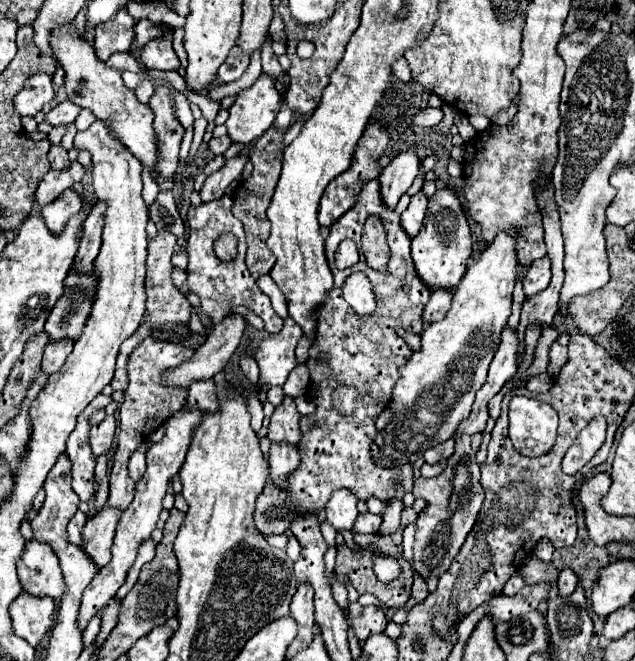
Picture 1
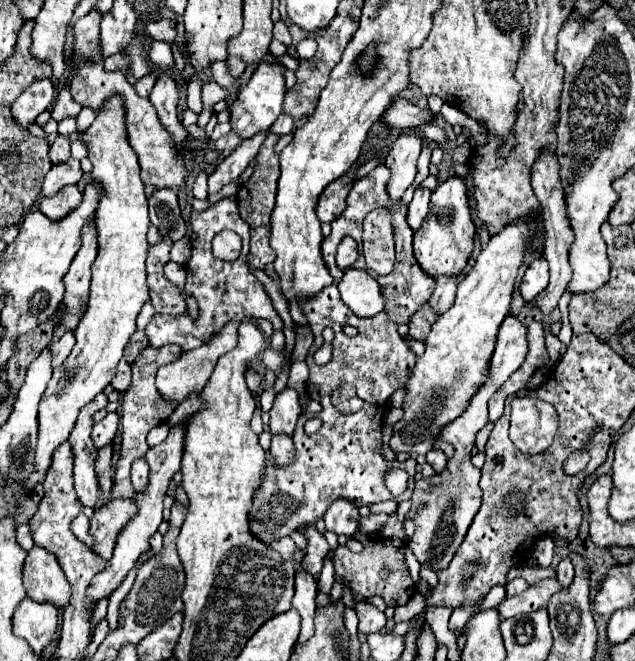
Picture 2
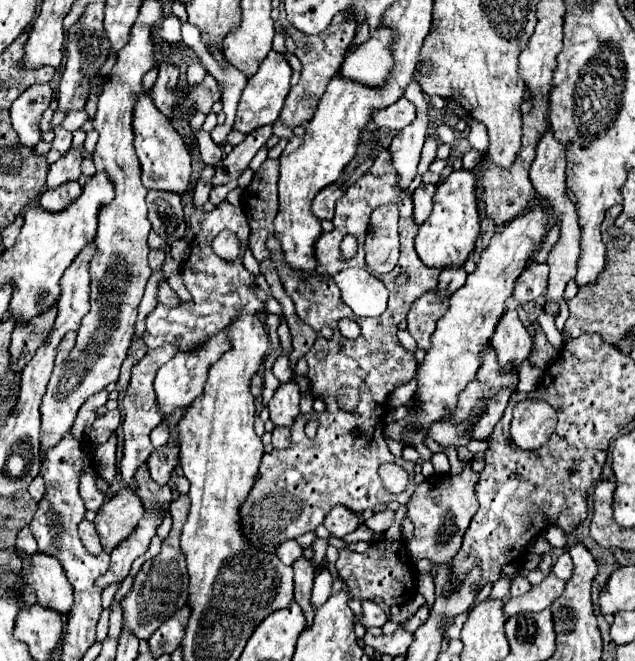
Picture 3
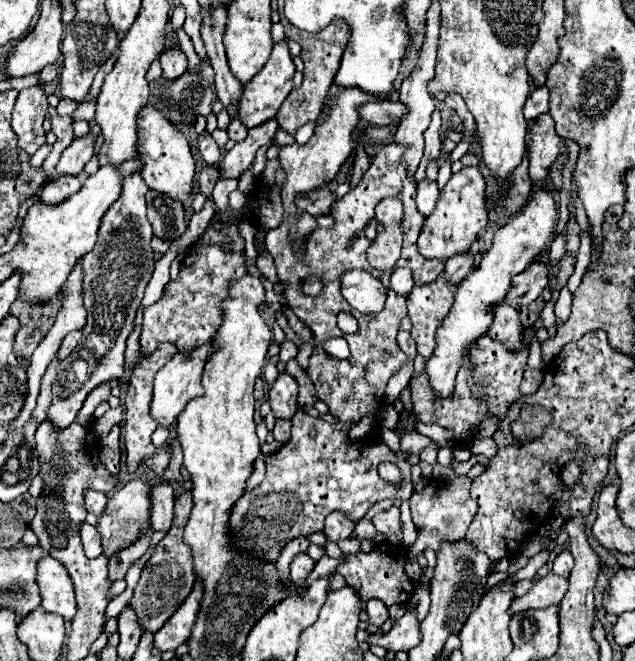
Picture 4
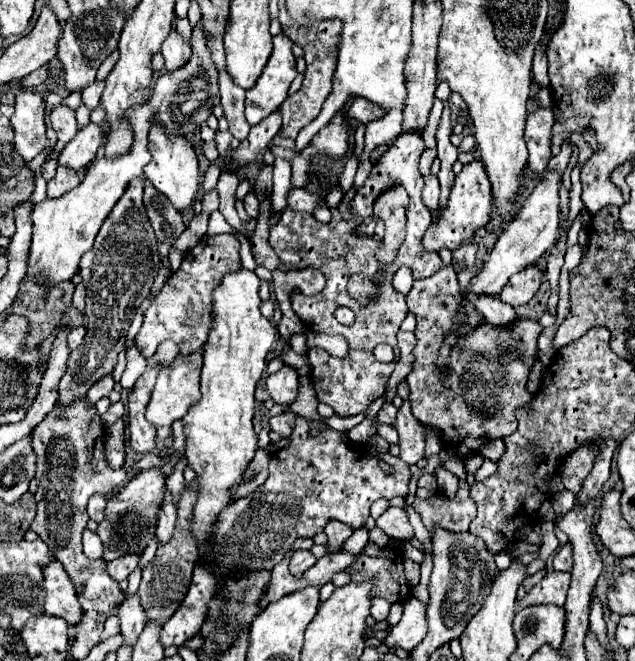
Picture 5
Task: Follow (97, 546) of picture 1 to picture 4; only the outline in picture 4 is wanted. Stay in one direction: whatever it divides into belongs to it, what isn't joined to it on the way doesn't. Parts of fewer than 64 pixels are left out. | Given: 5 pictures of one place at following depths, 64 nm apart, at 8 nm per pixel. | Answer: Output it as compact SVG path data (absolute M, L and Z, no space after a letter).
M134 478L124 488L116 490L108 498L108 504L96 524L106 556L112 556L114 552L130 546L142 534L142 530L146 530L150 526L150 490L152 490L152 486L154 486L154 482L148 478Z

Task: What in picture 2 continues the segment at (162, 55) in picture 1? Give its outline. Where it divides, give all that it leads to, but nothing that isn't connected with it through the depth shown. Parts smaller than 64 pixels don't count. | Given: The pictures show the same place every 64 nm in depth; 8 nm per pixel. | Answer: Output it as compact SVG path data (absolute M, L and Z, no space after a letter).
M154 41L148 52L148 60L152 62L154 68L160 68L160 70L174 68L171 44L164 41Z

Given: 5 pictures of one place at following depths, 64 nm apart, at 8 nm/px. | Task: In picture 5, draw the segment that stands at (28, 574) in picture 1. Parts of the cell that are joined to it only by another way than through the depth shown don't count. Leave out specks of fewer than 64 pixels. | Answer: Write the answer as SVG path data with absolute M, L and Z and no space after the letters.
M52 560L44 566L44 590L44 612L48 616L60 616L70 626L76 626L82 618L82 608L70 582L70 576L58 560Z

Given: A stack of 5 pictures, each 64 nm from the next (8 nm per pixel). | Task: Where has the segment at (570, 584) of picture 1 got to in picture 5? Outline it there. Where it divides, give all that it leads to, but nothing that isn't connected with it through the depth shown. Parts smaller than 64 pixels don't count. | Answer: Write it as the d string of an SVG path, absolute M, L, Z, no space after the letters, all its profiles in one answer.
M564 544L554 556L554 570L570 572L570 568L572 568L572 546Z

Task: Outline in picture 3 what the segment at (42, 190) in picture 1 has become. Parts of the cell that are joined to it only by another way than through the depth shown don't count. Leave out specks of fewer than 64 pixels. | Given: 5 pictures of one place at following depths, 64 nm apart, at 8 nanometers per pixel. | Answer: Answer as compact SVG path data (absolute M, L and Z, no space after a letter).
M70 150L68 156L62 156L58 162L50 164L50 170L48 170L48 176L46 176L46 188L58 188L60 184L64 182L70 182L70 180L78 180L82 176L82 170L80 170L80 162L82 162L82 154L78 150Z

